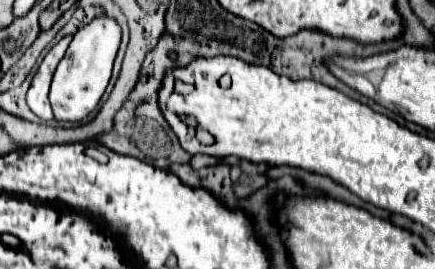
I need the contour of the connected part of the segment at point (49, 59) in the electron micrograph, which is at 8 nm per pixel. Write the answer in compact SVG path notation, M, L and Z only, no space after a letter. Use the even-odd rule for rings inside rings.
M68 34L60 42L56 42L50 48L50 52L44 56L36 76L32 78L32 84L30 84L30 90L28 90L28 106L42 120L52 120L54 118L50 102L48 102L48 90L50 90L54 70L56 70L58 62L62 60L62 56L64 56L70 42L72 42L72 34Z

